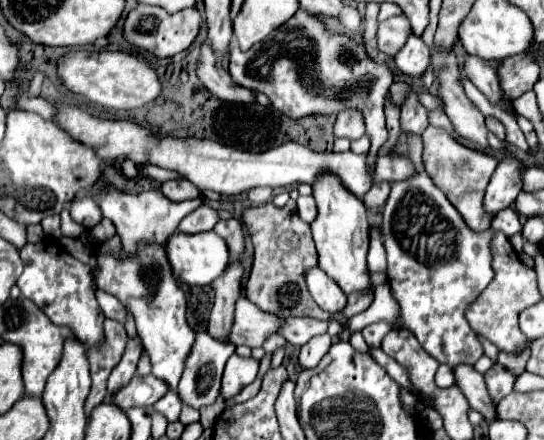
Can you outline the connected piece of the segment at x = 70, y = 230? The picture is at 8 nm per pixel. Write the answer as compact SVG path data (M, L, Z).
M63 209L63 211L60 213L60 218L61 218L60 228L63 236L74 236L83 229L81 225L78 225L74 222L67 209Z

